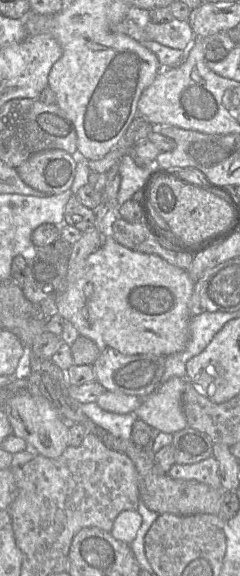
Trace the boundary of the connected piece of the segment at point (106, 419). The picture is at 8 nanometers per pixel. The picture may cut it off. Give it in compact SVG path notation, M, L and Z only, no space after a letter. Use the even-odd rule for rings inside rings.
M97 402L81 403L84 414L97 426L124 440L132 439L132 428L138 417L134 413L117 414L99 407Z

